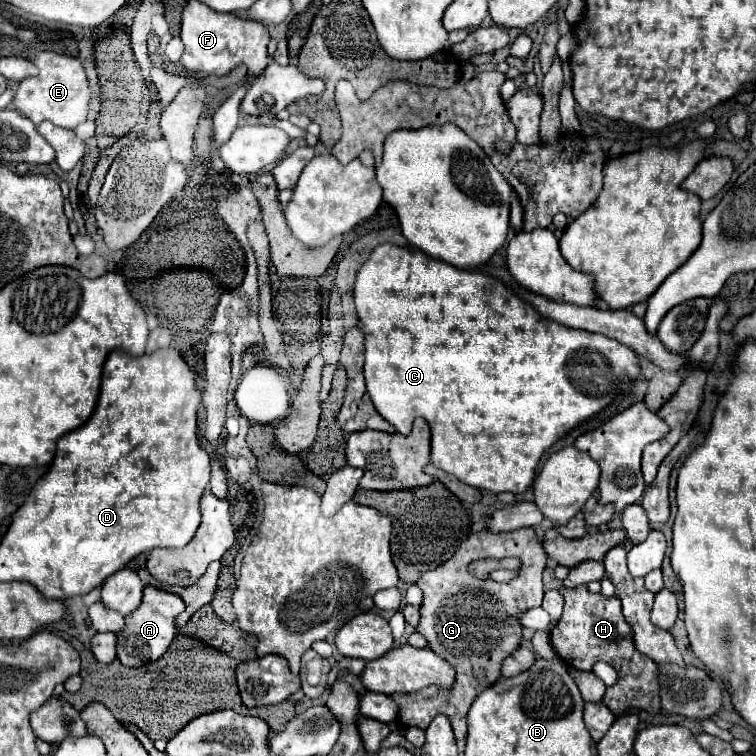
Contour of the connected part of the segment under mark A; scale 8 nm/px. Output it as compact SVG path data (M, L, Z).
M145 586L141 606L131 616L125 618L125 630L117 634L117 658L125 666L139 666L139 664L159 660L159 656L167 652L171 640L177 634L175 618L177 614L183 612L183 608L185 604L177 594L169 594L153 586Z

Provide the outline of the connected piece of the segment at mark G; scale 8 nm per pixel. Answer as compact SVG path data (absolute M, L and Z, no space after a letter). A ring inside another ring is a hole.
M521 528L521 530L513 530L513 532L491 532L491 530L481 530L477 534L471 534L459 548L457 552L443 562L441 566L437 566L435 570L429 570L425 574L421 574L421 578L417 580L417 586L423 590L423 604L421 604L421 618L417 624L417 632L421 636L427 638L429 648L433 652L437 652L443 660L447 660L457 676L453 686L441 688L441 686L427 686L423 692L417 690L413 694L401 694L395 692L391 698L395 698L395 702L399 704L399 722L405 726L417 726L417 728L427 728L429 722L437 716L437 714L447 714L455 732L457 740L465 740L467 736L467 712L473 704L473 700L489 686L493 686L499 678L501 678L501 664L503 660L521 644L521 622L519 622L519 614L541 606L543 600L543 584L541 584L541 574L545 570L545 562L547 562L547 554L543 552L543 546L535 534L533 528ZM507 556L515 556L521 560L521 568L519 574L507 582L495 582L491 578L487 580L479 580L475 576L469 574L469 564L475 562L477 558L507 558Z

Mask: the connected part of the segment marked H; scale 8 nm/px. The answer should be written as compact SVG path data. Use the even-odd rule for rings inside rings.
M587 586L579 588L561 588L559 590L565 598L565 608L561 620L551 630L551 644L557 656L575 670L591 670L597 662L607 662L617 670L617 682L607 688L605 704L611 708L615 716L621 716L629 710L645 710L651 714L661 712L661 698L659 698L659 672L653 660L641 656L633 644L631 626L625 622L621 614L621 604L617 596L603 596L591 594Z

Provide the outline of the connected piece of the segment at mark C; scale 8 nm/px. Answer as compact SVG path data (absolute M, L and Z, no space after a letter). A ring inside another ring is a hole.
M395 244L377 246L371 252L369 260L357 272L353 294L355 294L355 306L357 306L361 330L365 332L363 375L365 382L367 382L367 392L369 392L375 408L401 434L409 434L411 424L417 416L425 418L431 428L431 464L435 464L437 468L457 476L461 482L465 482L473 488L479 488L479 490L489 490L493 494L499 494L499 492L521 494L521 492L525 492L533 484L535 468L547 448L551 448L559 440L567 438L579 424L589 422L589 420L597 418L603 410L607 410L617 400L617 396L625 390L625 380L637 382L641 378L641 364L639 364L637 354L631 348L627 348L603 334L591 334L585 330L575 330L575 328L567 328L563 324L557 324L555 320L549 320L547 316L539 314L529 302L525 302L503 280L499 280L487 272L479 272L479 270L469 272L469 270L453 268L447 262L427 258L421 250L409 250L409 248L401 248ZM487 284L493 284L495 292L485 292L483 286L487 286Z

